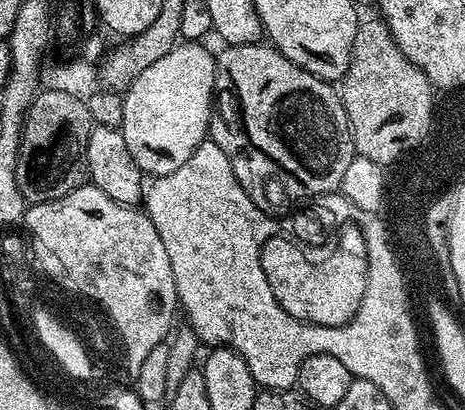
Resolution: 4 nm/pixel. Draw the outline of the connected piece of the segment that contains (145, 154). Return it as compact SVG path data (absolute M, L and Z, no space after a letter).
M198 41L179 42L160 60L152 62L124 92L124 117L120 129L124 133L124 142L128 144L128 153L132 153L132 161L136 161L147 176L167 175L180 169L198 146L207 142L210 113L215 102L216 59L202 46Z

